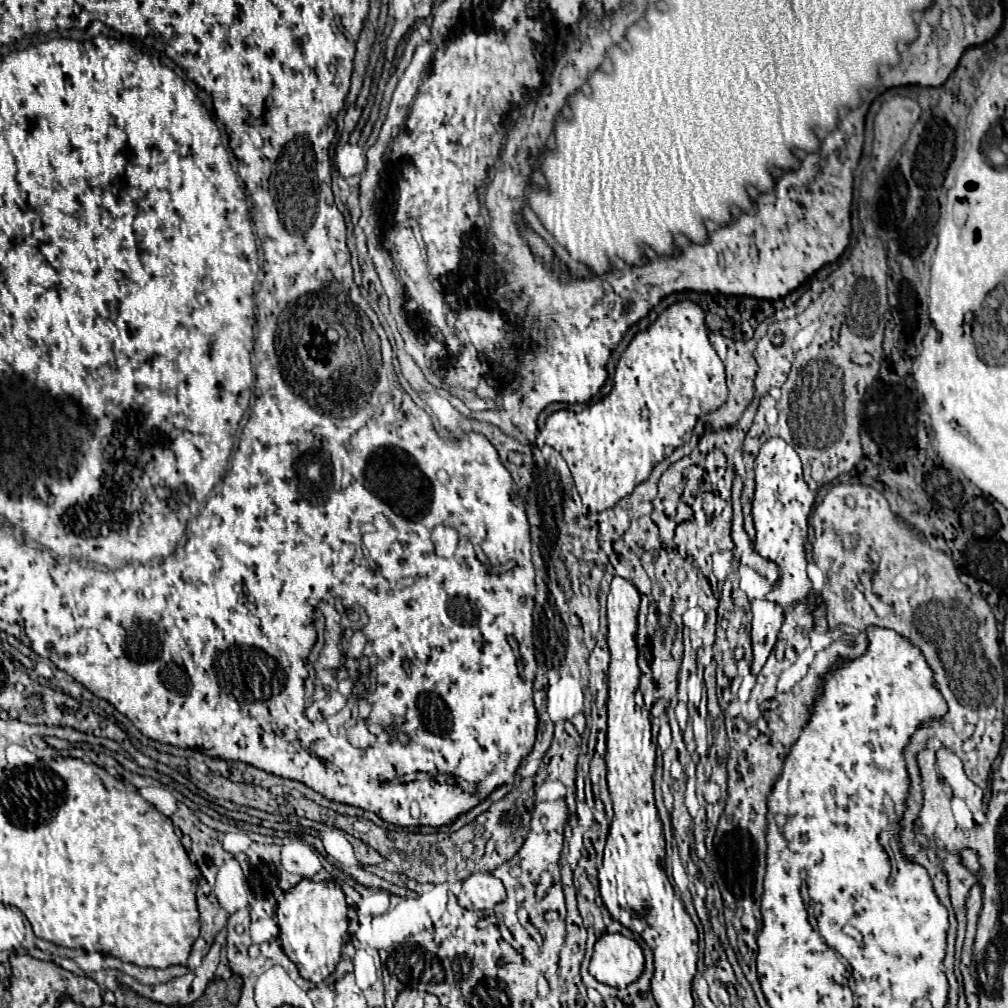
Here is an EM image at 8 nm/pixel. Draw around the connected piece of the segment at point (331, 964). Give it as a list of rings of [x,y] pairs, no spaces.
[[[302,879],[296,887],[286,891],[284,901],[278,903],[278,927],[282,949],[288,959],[298,967],[300,975],[312,983],[324,981],[338,965],[342,943],[348,931],[348,905],[344,893],[336,881],[314,883]]]

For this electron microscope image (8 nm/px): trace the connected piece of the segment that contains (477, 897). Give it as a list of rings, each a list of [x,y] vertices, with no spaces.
[[[472,873],[462,881],[462,889],[458,895],[458,905],[474,911],[474,909],[490,909],[496,903],[504,901],[506,891],[500,879],[490,873]]]

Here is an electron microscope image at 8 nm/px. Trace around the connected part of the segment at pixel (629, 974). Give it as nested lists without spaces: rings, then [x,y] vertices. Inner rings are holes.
[[[602,933],[594,945],[588,967],[592,977],[612,987],[630,985],[640,977],[642,969],[644,953],[640,945],[620,933]]]

